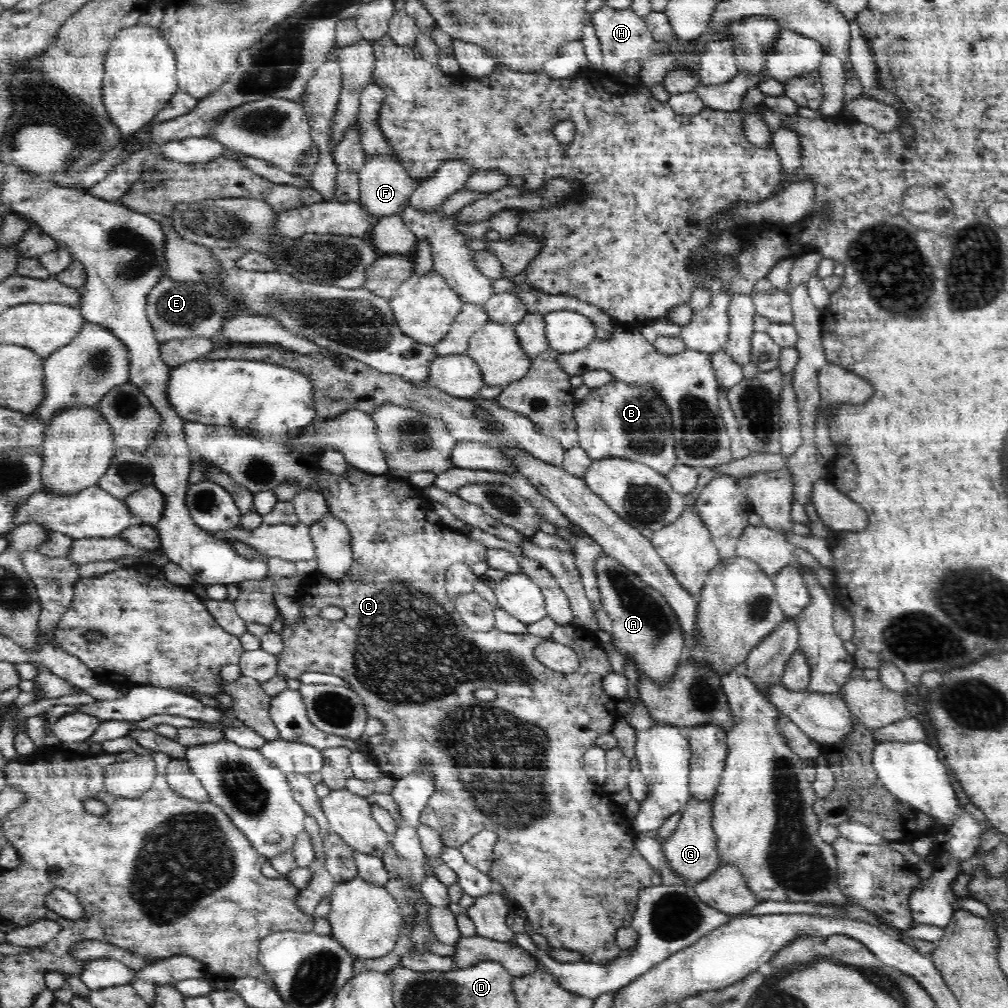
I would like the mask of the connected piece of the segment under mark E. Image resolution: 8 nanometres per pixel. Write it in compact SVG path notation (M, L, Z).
M227 264L210 284L162 278L146 298L146 313L160 344L173 339L205 337L222 330L222 322L236 307L268 315L297 336L359 360L383 373L400 375L410 384L430 382L430 364L438 357L435 346L419 344L399 329L390 299L374 295L366 287L340 288L307 283L286 272L253 272Z

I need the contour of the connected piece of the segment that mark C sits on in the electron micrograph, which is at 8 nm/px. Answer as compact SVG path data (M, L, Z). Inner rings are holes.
M349 466L343 476L335 476L323 470L319 473L319 482L316 488L323 494L326 504L329 508L329 514L338 517L351 532L350 536L352 557L354 562L350 570L342 578L330 579L313 572L304 577L302 594L304 602L300 615L303 620L297 624L284 626L281 631L284 648L282 652L276 655L278 666L277 676L285 679L299 679L306 672L324 672L325 674L334 674L346 680L365 703L367 714L373 718L378 718L384 724L383 736L384 743L372 745L371 754L376 761L378 768L385 776L390 776L396 780L404 776L428 769L432 779L434 779L434 794L430 797L426 808L420 816L421 823L426 824L438 831L444 843L444 846L460 848L466 844L474 834L481 830L491 830L497 834L497 841L493 848L494 860L488 872L489 877L495 882L501 891L505 892L510 899L514 900L518 906L524 909L527 928L534 933L542 934L548 939L548 943L554 949L578 952L583 954L582 961L594 963L609 963L618 956L622 956L623 951L616 944L617 930L622 927L629 927L630 921L636 912L638 893L648 887L661 886L660 874L656 869L640 855L640 852L634 847L636 831L629 818L621 807L615 807L610 799L610 794L604 790L603 786L590 780L588 773L583 765L583 756L590 749L595 747L596 740L605 733L612 733L616 721L621 719L618 713L617 704L620 700L605 694L603 681L609 673L613 672L610 660L606 651L601 646L600 640L596 640L596 634L592 630L566 624L566 626L557 626L550 638L554 642L569 646L579 658L578 670L571 674L556 672L547 666L544 666L535 656L535 648L542 642L542 638L530 634L510 634L499 629L492 629L490 632L478 632L472 630L461 618L456 610L453 600L447 595L446 570L454 562L465 562L472 566L480 560L487 560L487 550L489 549L481 542L470 540L469 536L464 536L460 531L453 530L440 523L429 523L426 518L428 509L431 508L429 500L408 500L416 494L416 490L410 486L410 482L404 482L404 479L395 478L389 474L372 475L364 472L355 466ZM324 606L338 606L345 612L345 617L339 621L329 621L320 615L320 609ZM490 689L496 691L496 698L490 702L480 702L472 696L474 690Z

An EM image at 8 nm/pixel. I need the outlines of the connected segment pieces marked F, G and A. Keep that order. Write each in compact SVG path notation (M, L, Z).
M388 155L367 156L365 165L358 172L360 203L364 209L372 216L382 218L392 214L402 213L409 206L410 196L414 188L418 186L416 180L412 180L401 161Z
M692 797L682 810L682 817L676 830L666 838L662 843L662 851L667 858L671 868L685 880L682 886L692 887L694 883L705 879L714 872L720 864L720 855L718 855L718 845L716 844L716 835L712 828L713 818L713 800L700 800Z
M604 552L596 558L594 570L596 571L596 584L599 588L601 602L613 622L611 643L618 650L628 652L638 669L642 674L648 676L649 680L654 680L655 684L659 684L659 686L670 684L670 680L674 680L678 668L682 667L680 662L684 662L682 647L685 639L672 607L659 590L646 584L635 571L626 568L614 557L608 556Z

